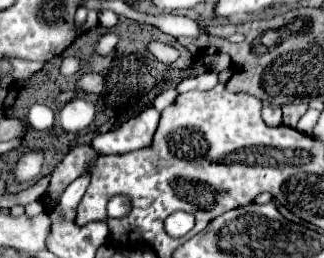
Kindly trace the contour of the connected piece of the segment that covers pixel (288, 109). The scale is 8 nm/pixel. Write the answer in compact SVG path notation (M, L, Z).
M291 103L291 105L283 105L283 125L289 125L289 127L297 127L299 119L305 115L307 111L307 103Z

